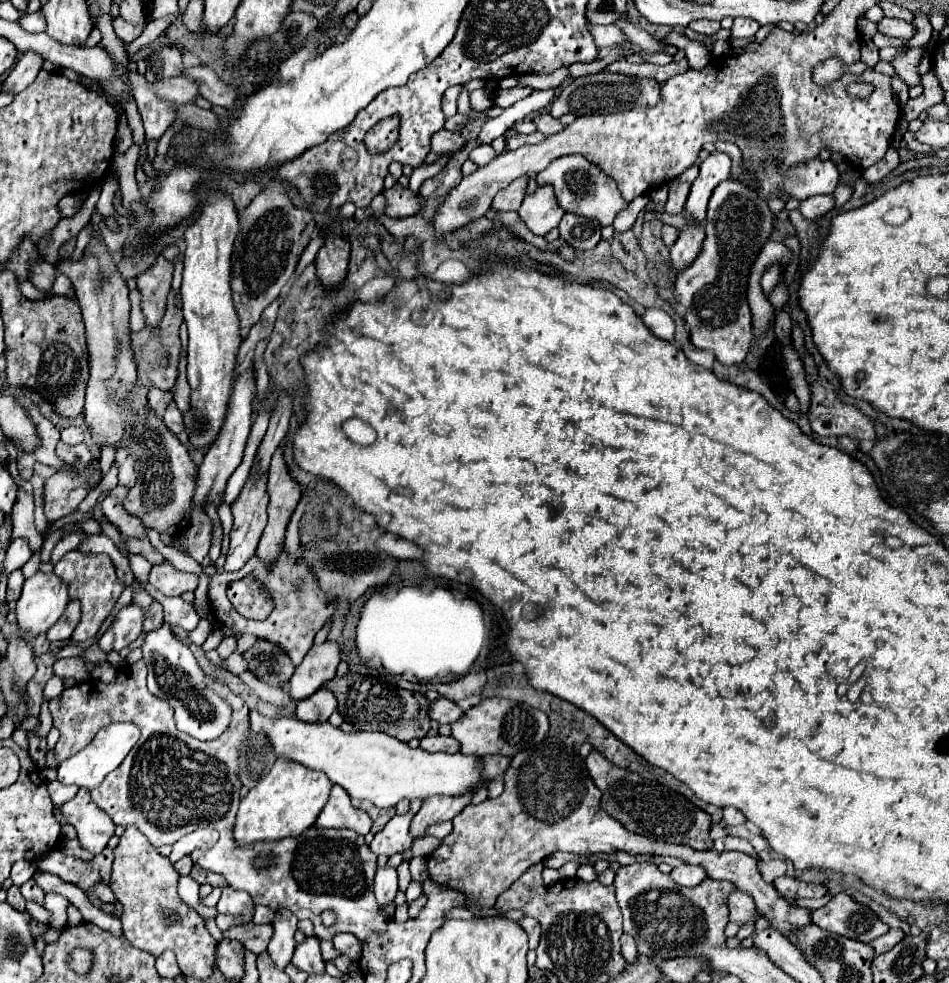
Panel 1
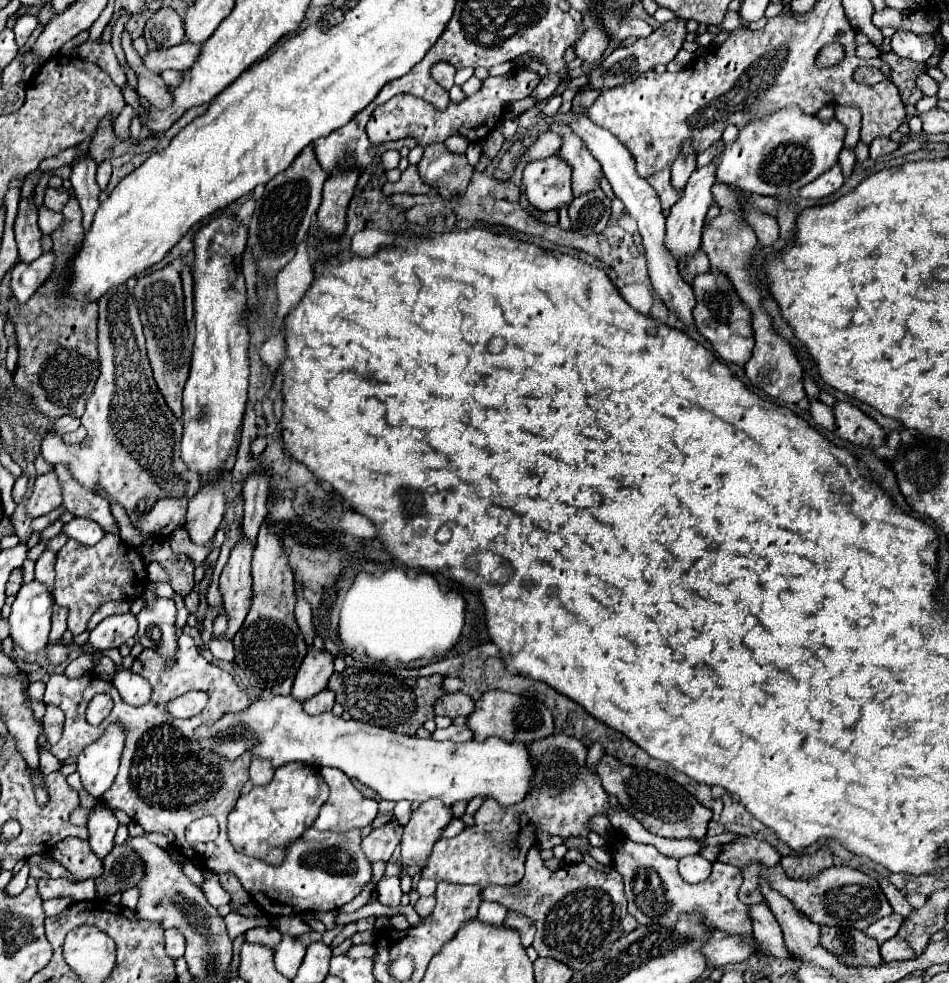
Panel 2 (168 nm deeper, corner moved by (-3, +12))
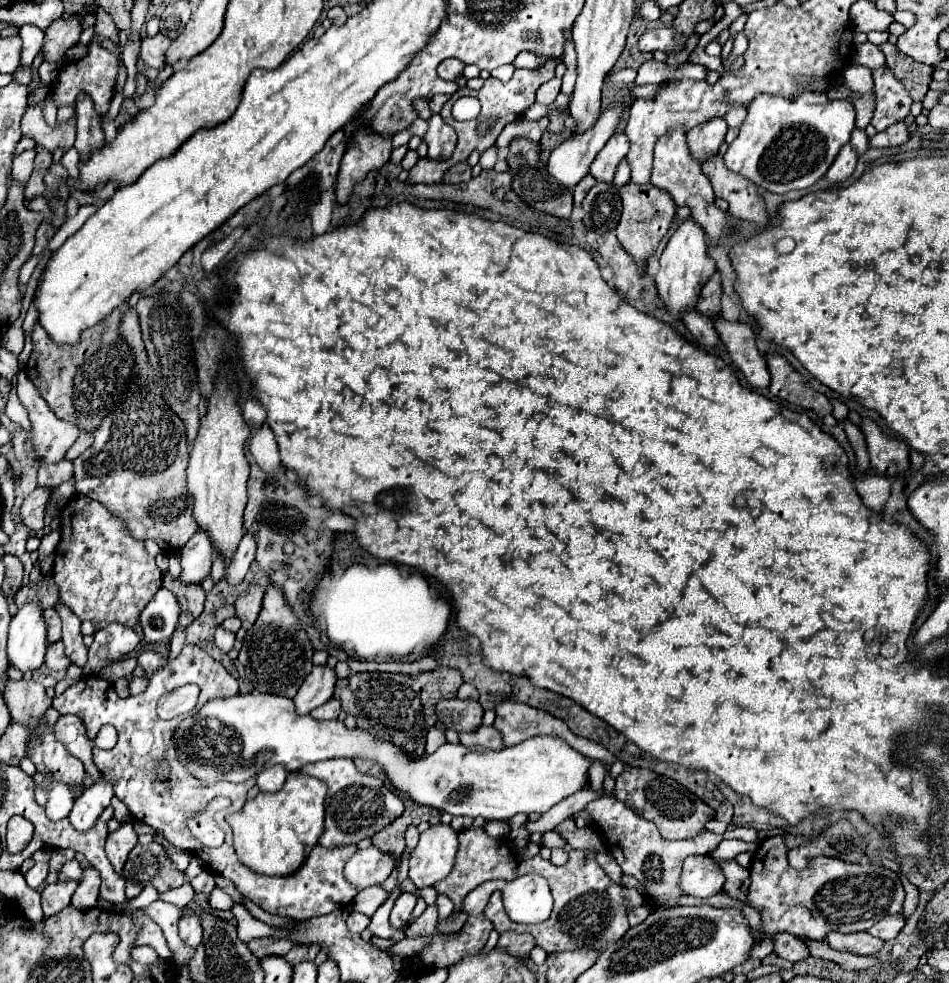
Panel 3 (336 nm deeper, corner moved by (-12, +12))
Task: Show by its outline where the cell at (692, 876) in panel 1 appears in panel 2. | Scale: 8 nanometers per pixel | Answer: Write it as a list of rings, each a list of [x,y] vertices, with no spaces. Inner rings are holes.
[[[687,855],[679,859],[679,873],[687,883],[705,881],[711,873],[711,861],[701,855]]]

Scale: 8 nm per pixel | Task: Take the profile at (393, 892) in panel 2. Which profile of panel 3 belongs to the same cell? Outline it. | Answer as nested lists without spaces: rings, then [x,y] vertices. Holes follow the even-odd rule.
[[[402,893],[402,895],[396,899],[394,909],[392,909],[392,913],[390,913],[390,927],[394,927],[394,929],[406,927],[408,921],[412,919],[414,905],[416,905],[416,895],[412,895],[412,893]]]

